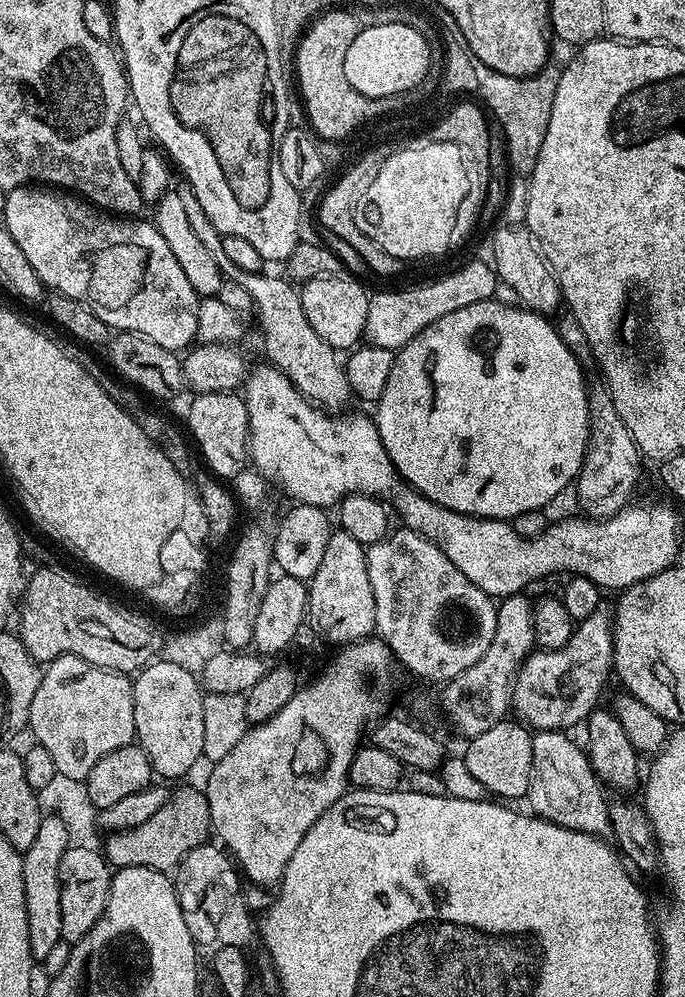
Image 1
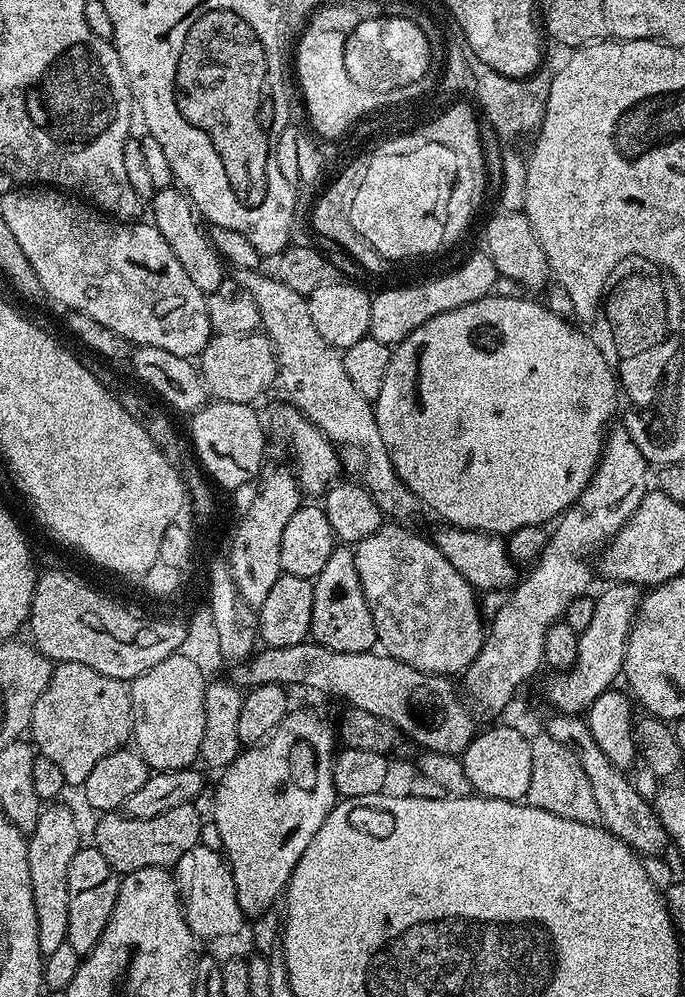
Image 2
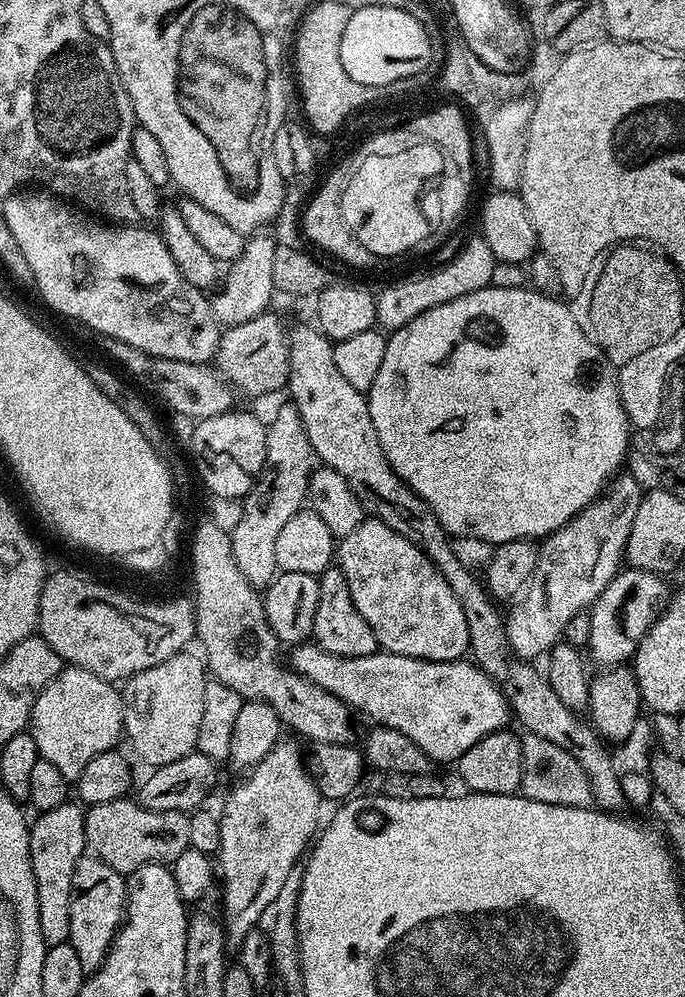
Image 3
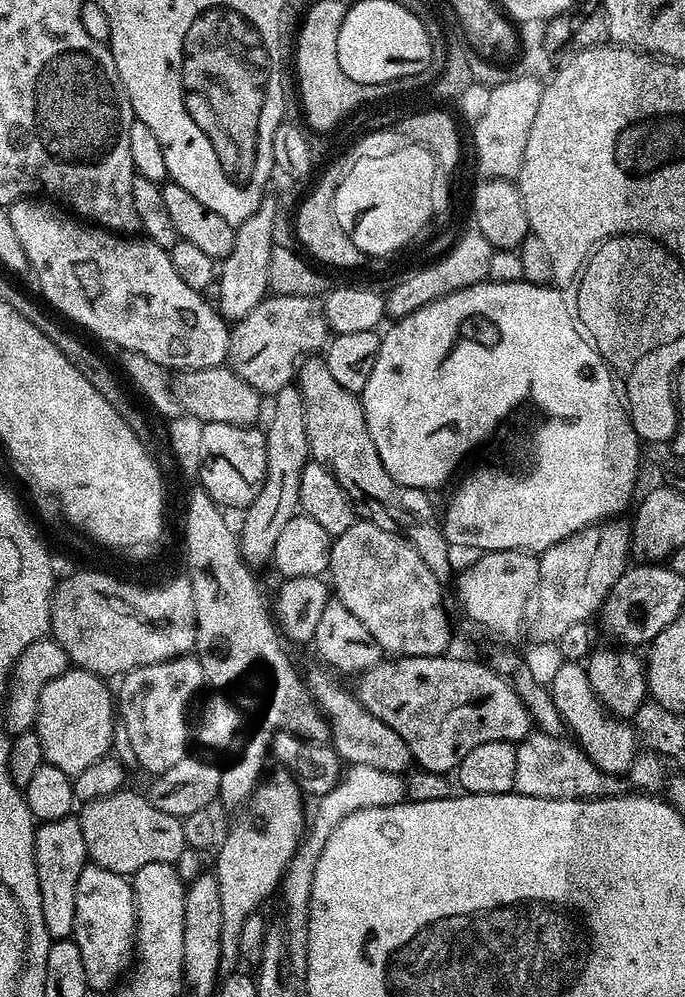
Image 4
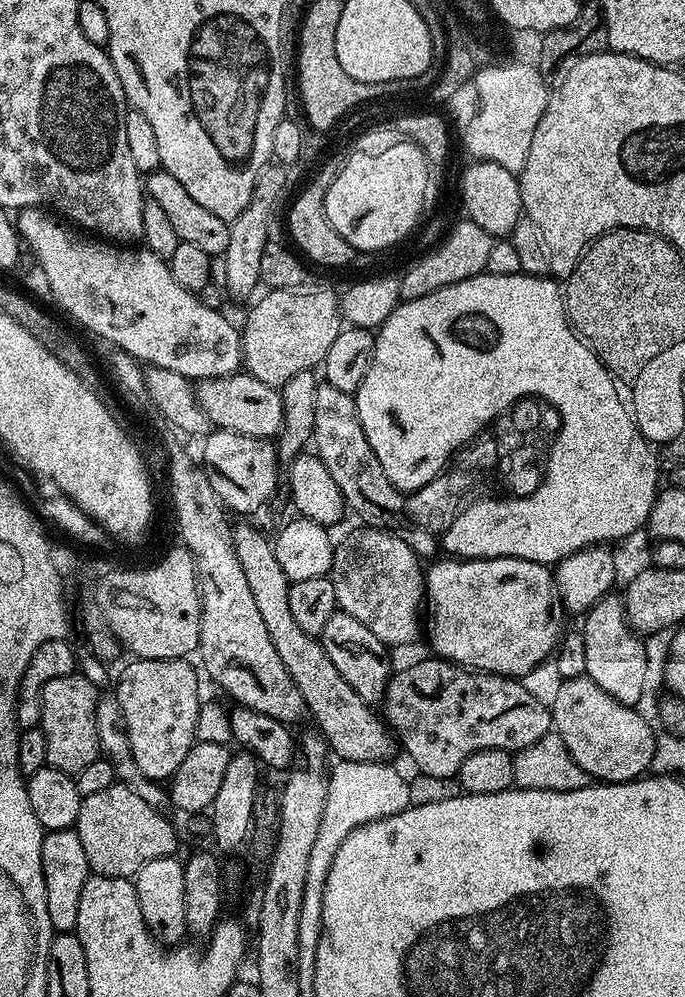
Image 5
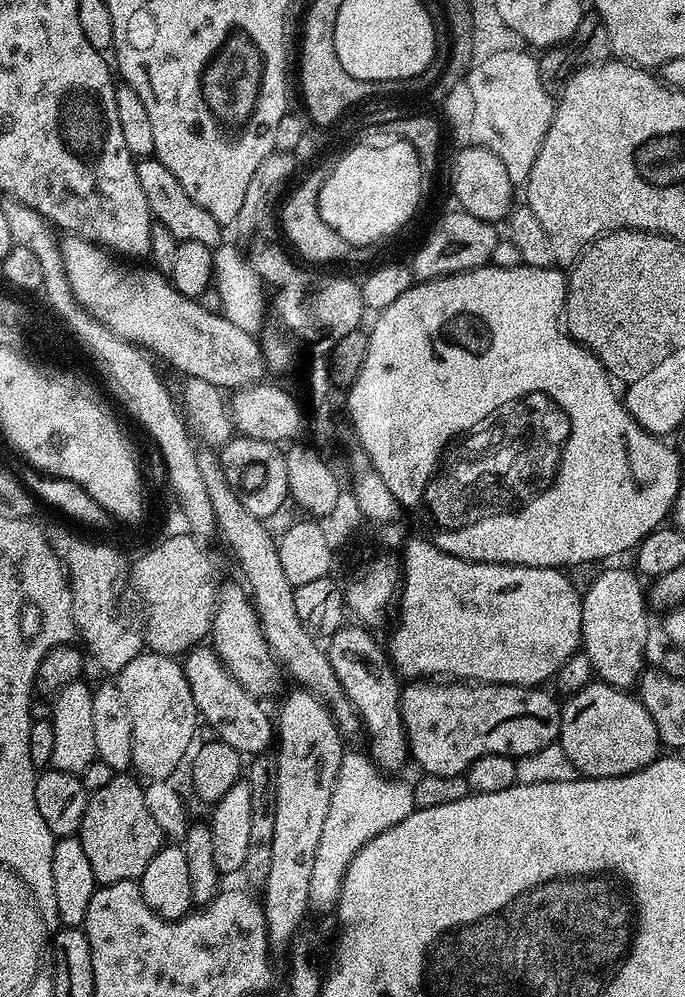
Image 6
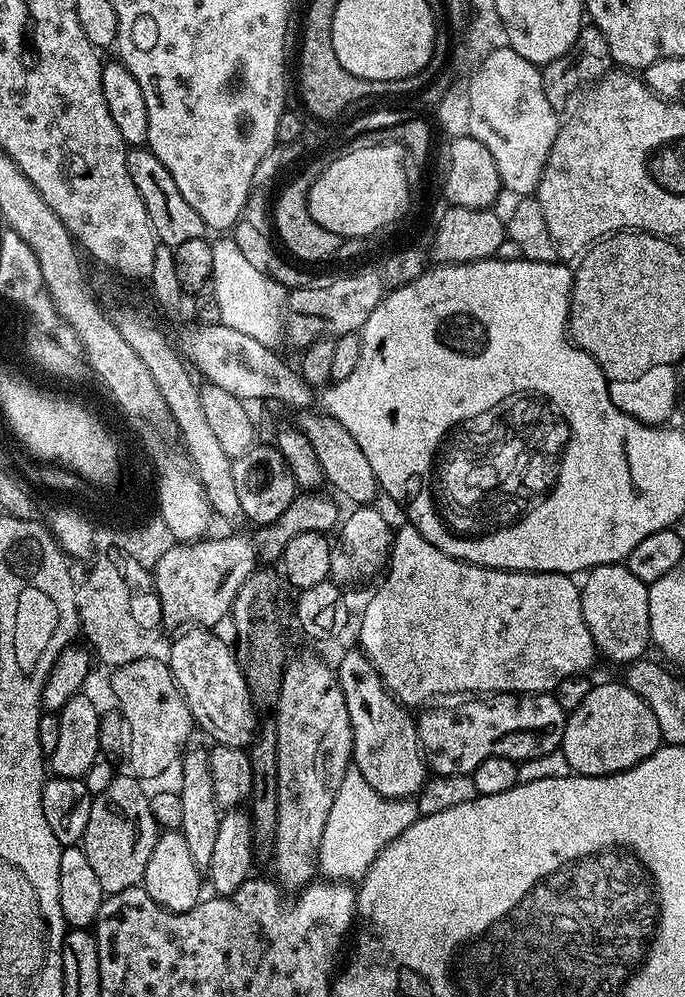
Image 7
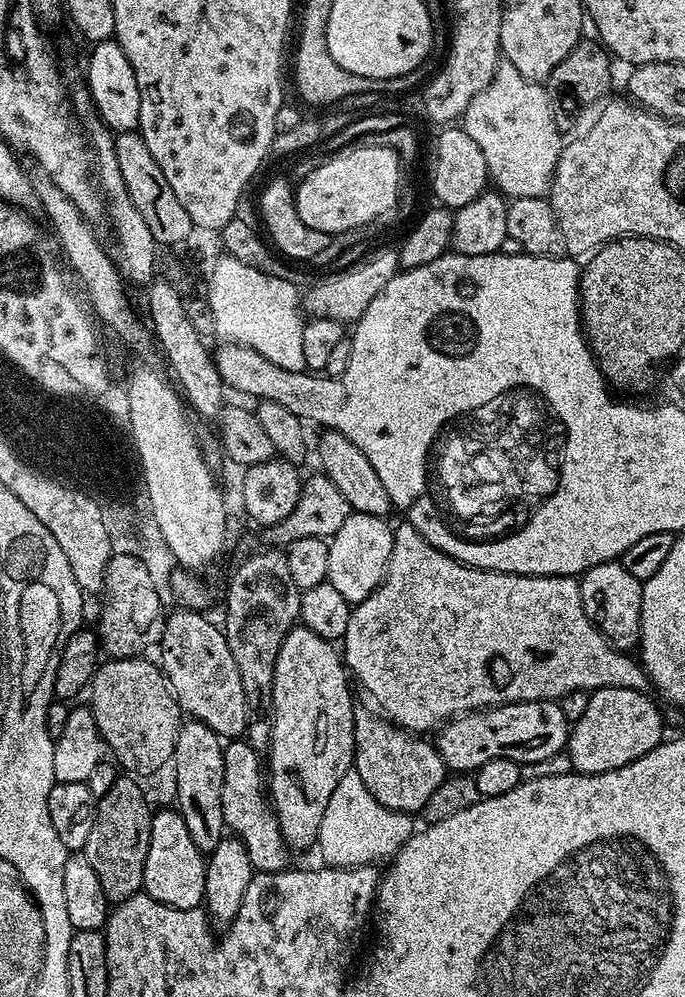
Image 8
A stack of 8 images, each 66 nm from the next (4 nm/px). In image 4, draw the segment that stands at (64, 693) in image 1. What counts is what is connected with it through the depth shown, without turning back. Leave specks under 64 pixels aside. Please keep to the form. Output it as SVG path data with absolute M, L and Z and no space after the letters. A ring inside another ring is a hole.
M72 666L58 678L46 682L38 698L38 714L34 730L40 735L42 754L47 763L58 766L58 770L62 770L70 777L75 778L78 774L82 774L82 770L86 770L86 766L94 766L94 762L109 755L111 748L108 747L112 744L112 735L118 732L118 712L114 707L114 692L104 684L107 683L93 672Z

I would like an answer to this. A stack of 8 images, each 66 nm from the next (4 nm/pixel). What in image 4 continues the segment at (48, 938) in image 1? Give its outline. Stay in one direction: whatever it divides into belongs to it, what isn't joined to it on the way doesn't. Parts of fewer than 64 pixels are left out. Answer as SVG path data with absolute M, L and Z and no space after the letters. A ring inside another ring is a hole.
M75 815L45 820L34 834L34 862L38 870L38 890L42 890L42 918L53 940L67 940L74 930L74 893L78 891L78 874L89 863L82 826Z

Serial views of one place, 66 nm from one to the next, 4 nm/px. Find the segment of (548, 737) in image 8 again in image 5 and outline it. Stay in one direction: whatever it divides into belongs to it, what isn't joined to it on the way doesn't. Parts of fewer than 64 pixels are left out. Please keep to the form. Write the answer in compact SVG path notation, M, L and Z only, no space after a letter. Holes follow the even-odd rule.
M431 659L420 660L417 664L412 664L409 668L402 669L401 672L393 671L388 677L388 685L384 691L382 701L382 709L384 708L384 712L382 711L383 719L386 721L388 728L394 733L403 755L408 755L416 763L415 771L419 775L429 776L430 778L453 778L459 773L462 762L466 762L466 758L470 758L470 754L474 754L478 750L506 750L515 754L526 746L534 746L534 742L538 742L543 736L547 736L553 731L551 707L545 701L543 704L519 679L511 676L494 676L491 672L478 672L470 668L461 668L459 664L454 664L450 660Z

